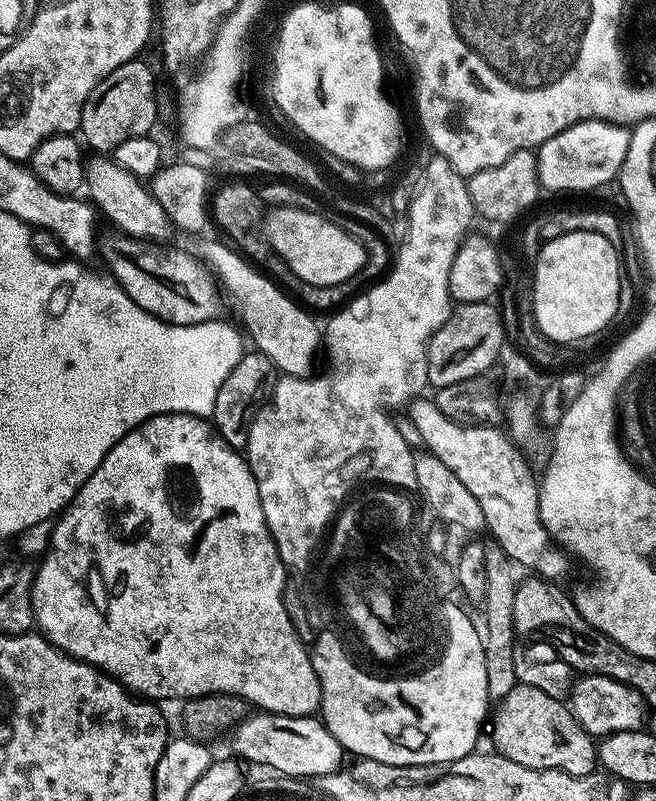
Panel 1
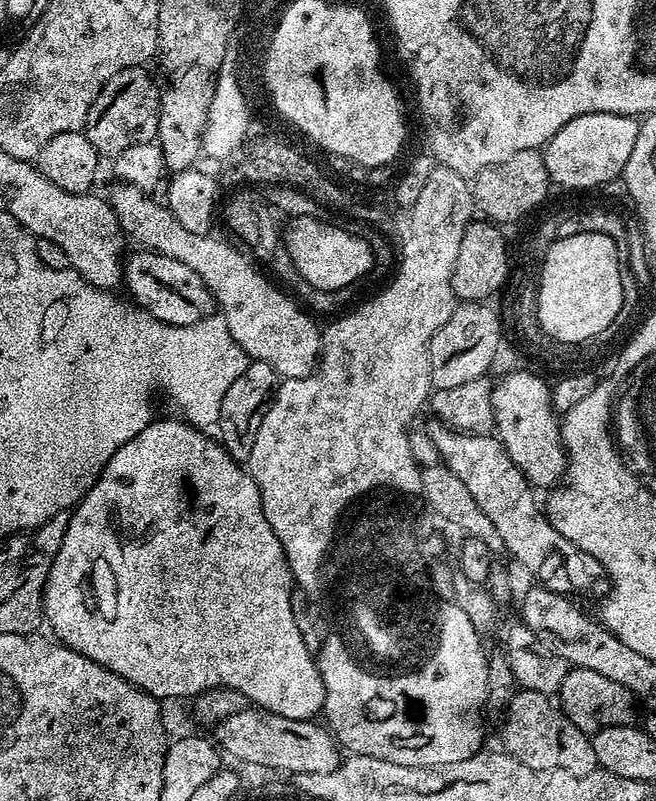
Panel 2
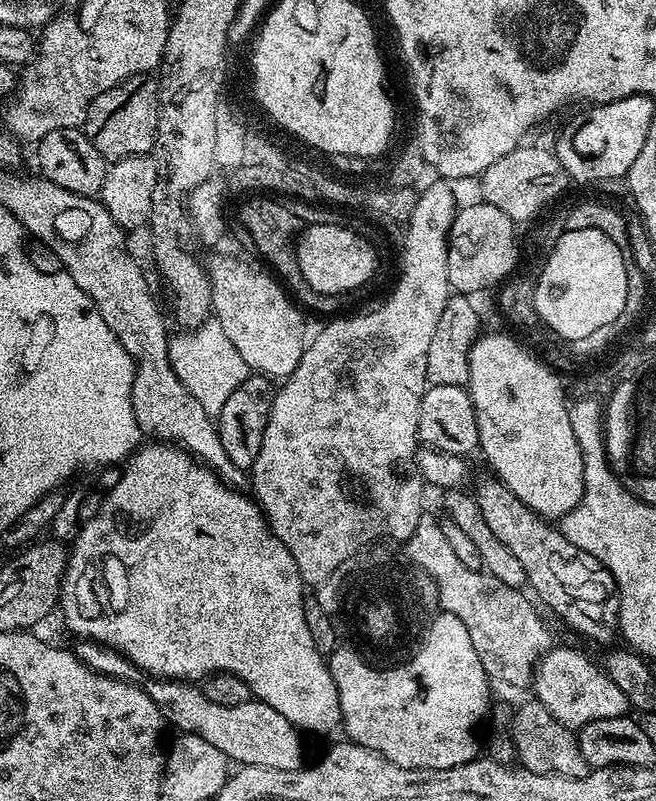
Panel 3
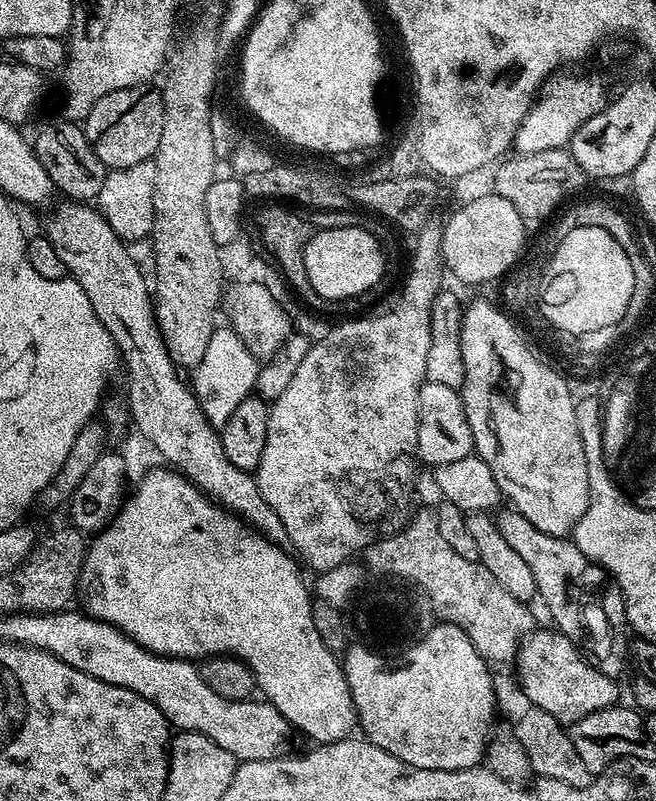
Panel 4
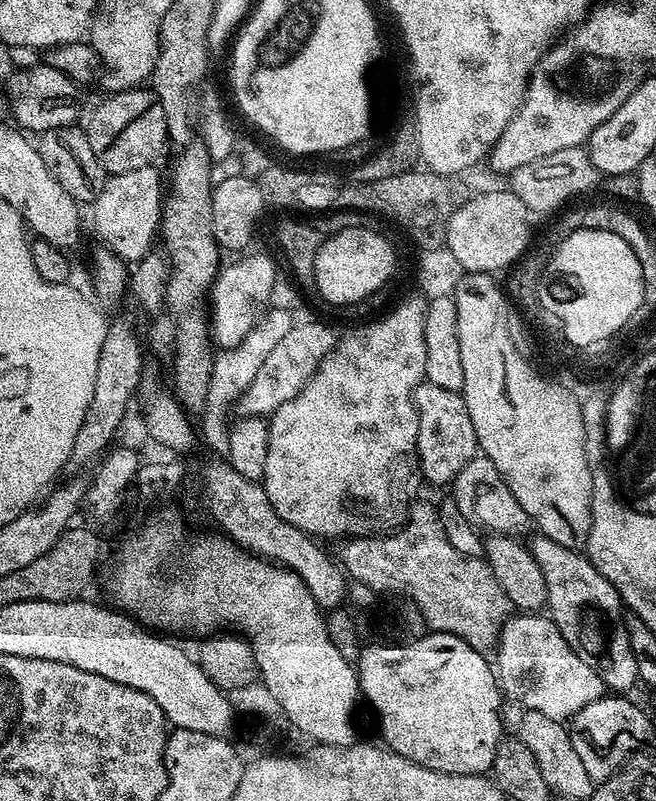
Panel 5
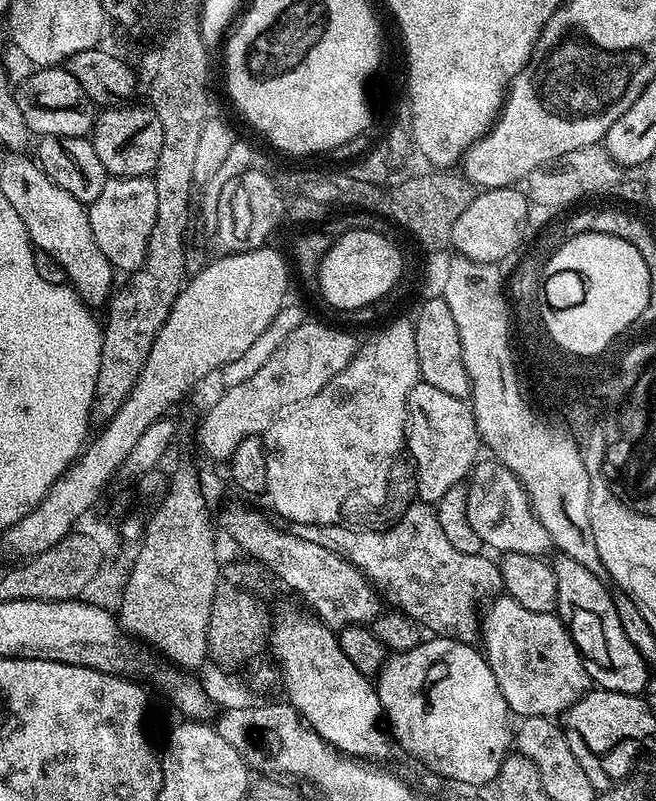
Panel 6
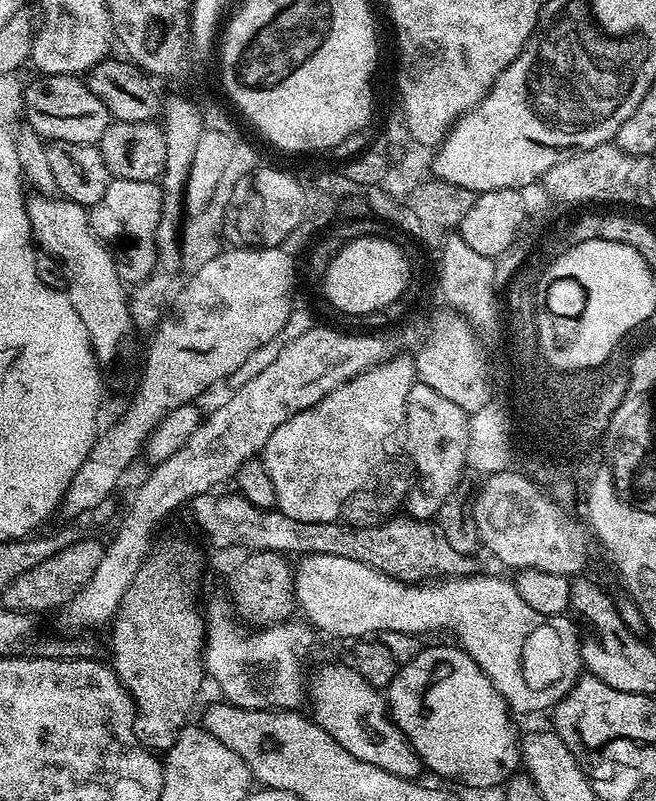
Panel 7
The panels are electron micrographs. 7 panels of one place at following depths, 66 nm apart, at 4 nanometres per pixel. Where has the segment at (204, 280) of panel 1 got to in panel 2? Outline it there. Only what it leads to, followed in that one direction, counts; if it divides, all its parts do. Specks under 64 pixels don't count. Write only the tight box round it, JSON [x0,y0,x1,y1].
[122,251,213,326]

